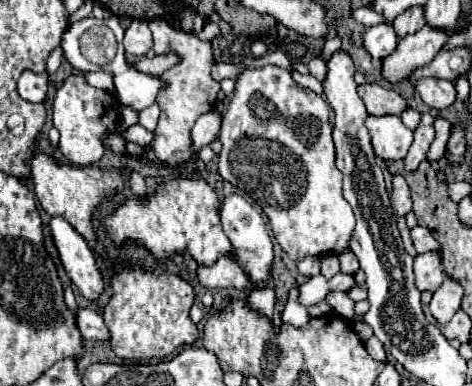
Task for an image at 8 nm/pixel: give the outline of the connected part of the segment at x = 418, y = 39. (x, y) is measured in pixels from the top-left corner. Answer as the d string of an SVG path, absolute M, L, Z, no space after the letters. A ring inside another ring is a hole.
M423 26L417 34L409 34L409 38L401 38L397 50L383 62L383 76L389 82L407 78L417 66L429 64L443 48L445 40L447 34L441 34L441 30L429 30L429 26Z

